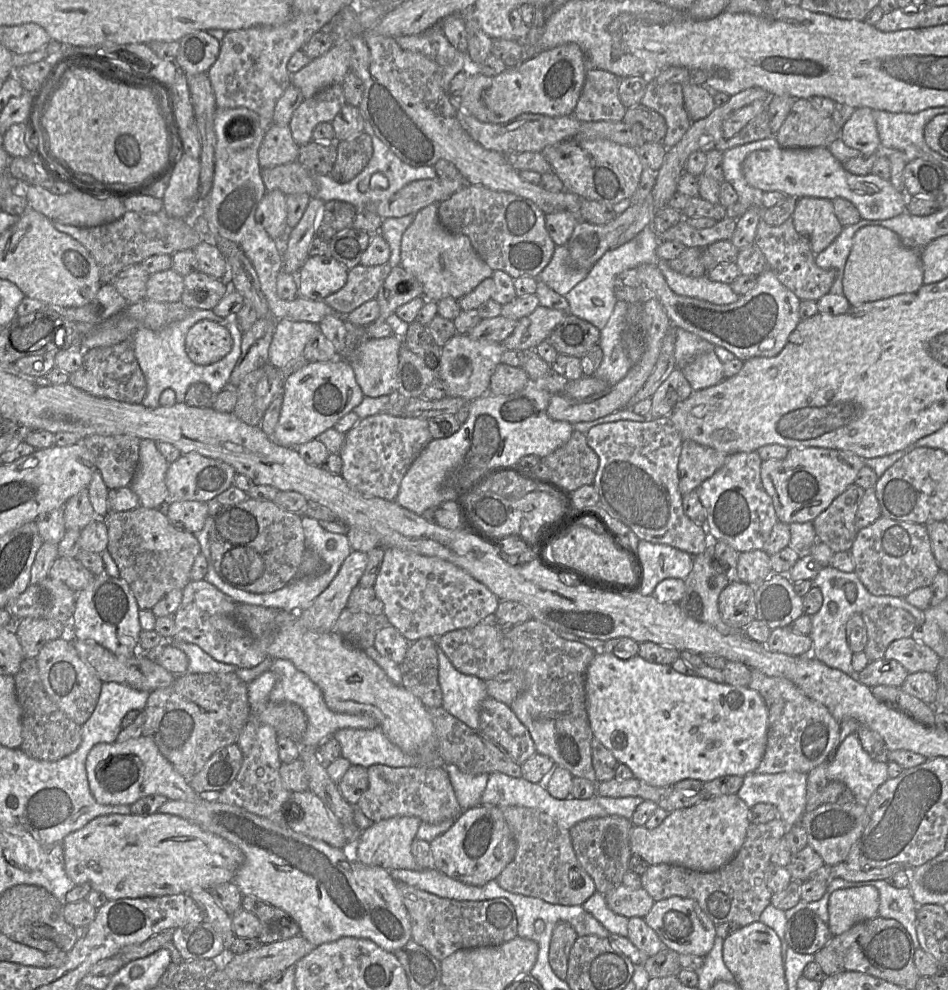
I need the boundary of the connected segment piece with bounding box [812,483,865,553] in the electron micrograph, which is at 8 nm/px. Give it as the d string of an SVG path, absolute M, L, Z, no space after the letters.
M856 483L851 484L812 521L817 540L825 543L834 553L850 551L852 548L857 535L856 513L862 501L864 491L865 490Z

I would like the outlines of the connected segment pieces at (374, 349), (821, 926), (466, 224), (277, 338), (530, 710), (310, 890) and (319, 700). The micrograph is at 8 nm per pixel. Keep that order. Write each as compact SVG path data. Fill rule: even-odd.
M392 335L369 339L351 357L356 382L367 397L398 392L398 363L401 339Z
M812 910L798 911L787 922L787 943L798 953L815 955L832 937L828 924Z
M466 184L449 198L437 204L440 224L452 233L467 236L476 253L493 269L509 274L513 279L530 276L538 278L550 262L555 243L545 227L545 213L531 200L521 196Z
M276 321L269 348L269 363L276 368L284 368L302 356L306 344L320 326L312 322Z
M533 618L504 630L505 637L511 643L509 668L521 670L525 677L525 689L509 707L528 729L538 754L549 757L557 767L566 769L573 777L595 783L591 748L594 736L587 714L585 680L587 668L596 652L582 643L561 638L547 625Z
M203 799L194 803L168 800L158 812L188 820L237 846L244 855L244 861L233 881L241 894L257 897L288 913L298 923L300 935L316 947L344 937L354 937L371 940L383 950L394 953L412 939L408 911L390 870L364 865L354 859L348 849L334 848L238 806Z
M274 659L268 670L276 676L276 683L269 695L269 701L280 703L290 702L298 705L307 718L307 728L300 741L300 747L319 747L326 739L341 729L374 729L377 722L364 714L338 713L330 710L323 698L320 688L303 672L296 669L289 660Z

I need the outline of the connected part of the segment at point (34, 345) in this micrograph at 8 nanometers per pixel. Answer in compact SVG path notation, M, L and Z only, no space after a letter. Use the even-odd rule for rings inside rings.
M41 318L25 327L17 327L11 333L11 344L19 351L39 349L55 335L55 325L49 318Z

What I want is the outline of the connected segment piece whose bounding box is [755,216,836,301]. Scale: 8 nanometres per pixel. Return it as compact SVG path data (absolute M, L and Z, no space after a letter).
M792 216L780 226L770 226L760 220L755 244L762 251L771 269L782 284L793 291L801 300L816 300L829 293L836 278L834 269L823 269L815 263L815 255L809 240L800 235L794 226Z

